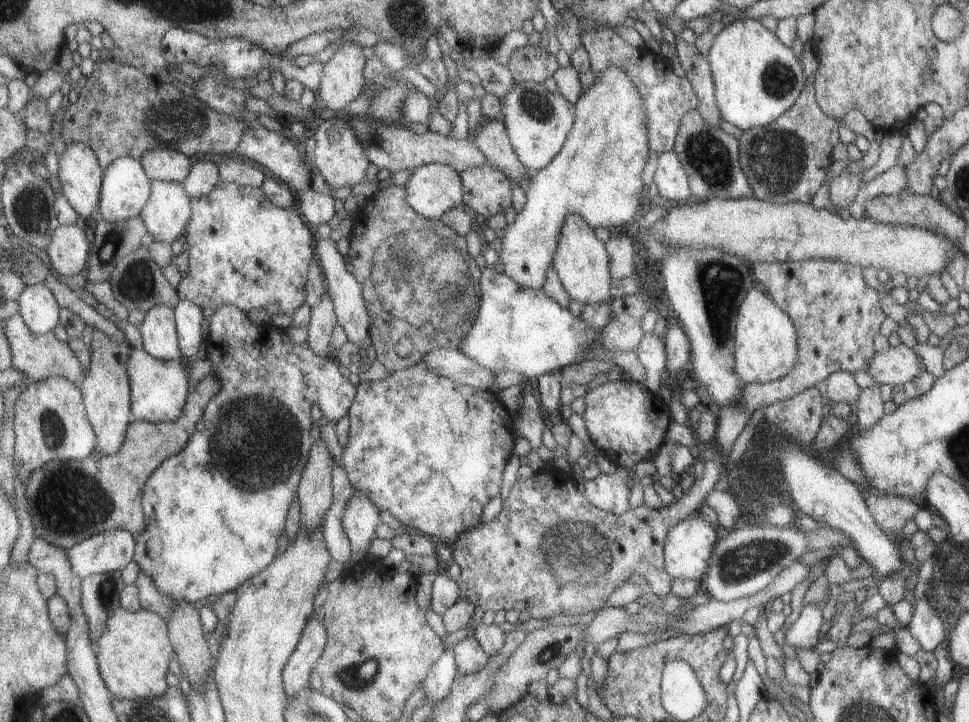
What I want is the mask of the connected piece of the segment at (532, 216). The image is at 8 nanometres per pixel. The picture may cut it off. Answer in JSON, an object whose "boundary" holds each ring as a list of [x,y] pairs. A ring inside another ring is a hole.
{"boundary":[[[615,68],[596,76],[593,85],[572,105],[574,120],[558,154],[543,168],[532,172],[525,192],[525,204],[503,230],[496,269],[523,289],[541,289],[551,267],[561,226],[567,216],[576,215],[592,230],[615,228],[639,220],[640,197],[645,191],[640,175],[648,160],[644,111],[640,97],[626,74]]]}

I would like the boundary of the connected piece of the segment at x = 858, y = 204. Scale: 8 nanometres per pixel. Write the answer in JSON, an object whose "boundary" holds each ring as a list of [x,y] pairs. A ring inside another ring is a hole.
{"boundary":[[[897,164],[882,174],[863,180],[853,198],[854,202],[848,208],[849,215],[852,218],[863,217],[863,210],[872,197],[898,194],[904,188],[905,182],[904,168]]]}

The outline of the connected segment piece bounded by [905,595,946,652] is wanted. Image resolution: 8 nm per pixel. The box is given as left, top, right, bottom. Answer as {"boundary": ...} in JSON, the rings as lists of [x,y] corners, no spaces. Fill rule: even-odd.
{"boundary":[[[916,595],[913,614],[906,632],[917,642],[923,651],[933,651],[936,646],[945,642],[943,622],[937,618],[934,609],[925,600],[925,595]]]}

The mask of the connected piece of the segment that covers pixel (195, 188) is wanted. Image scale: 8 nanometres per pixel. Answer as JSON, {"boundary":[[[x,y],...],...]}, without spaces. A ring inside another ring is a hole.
{"boundary":[[[195,162],[189,177],[182,183],[191,200],[210,194],[220,184],[220,169],[213,162]]]}

